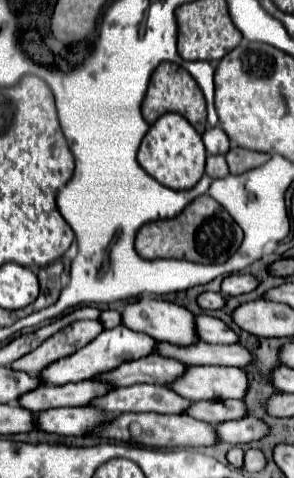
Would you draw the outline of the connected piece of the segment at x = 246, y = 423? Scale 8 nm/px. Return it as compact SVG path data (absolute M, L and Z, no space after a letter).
M252 416L236 420L236 422L218 424L216 430L218 430L220 440L228 442L232 446L242 446L242 444L248 444L254 440L262 440L270 434L270 426L264 420L252 418Z

